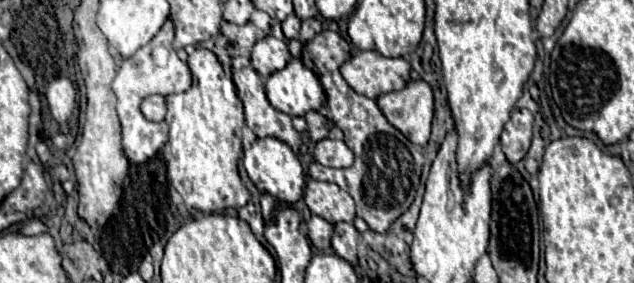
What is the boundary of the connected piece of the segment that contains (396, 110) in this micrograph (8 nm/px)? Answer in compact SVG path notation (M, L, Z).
M410 82L404 90L388 92L378 100L386 120L396 126L410 142L426 146L430 138L430 124L434 114L432 88L424 82Z

